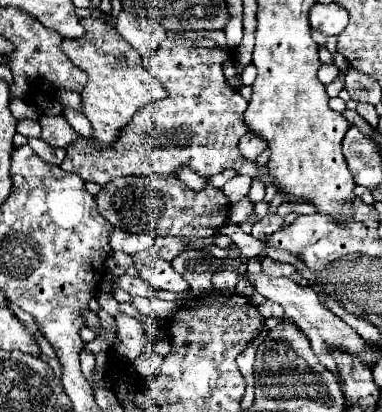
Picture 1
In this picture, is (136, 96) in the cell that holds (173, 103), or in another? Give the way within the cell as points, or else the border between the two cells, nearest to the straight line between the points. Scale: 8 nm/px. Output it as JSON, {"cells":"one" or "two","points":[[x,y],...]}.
{"cells":"two","points":[[128,123],[138,110],[141,110],[148,104],[163,100],[167,96],[167,90],[158,82],[157,78],[154,78],[146,70]]}

